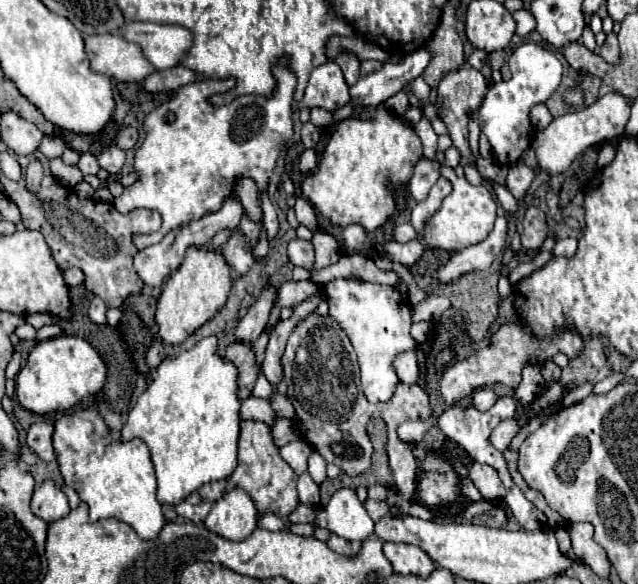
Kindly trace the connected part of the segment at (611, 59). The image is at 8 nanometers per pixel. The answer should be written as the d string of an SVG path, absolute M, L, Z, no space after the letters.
M608 33L606 35L606 41L604 45L598 47L598 55L604 57L608 63L618 63L618 39L616 39L616 33Z

